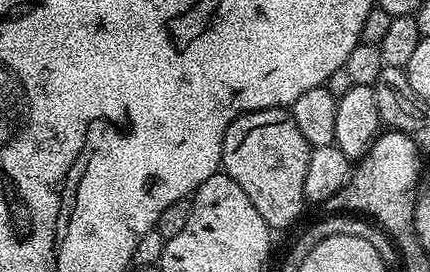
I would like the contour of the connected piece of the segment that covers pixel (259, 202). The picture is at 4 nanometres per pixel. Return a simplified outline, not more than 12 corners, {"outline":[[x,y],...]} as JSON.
{"outline":[[285,108],[244,113],[220,169],[260,219],[288,228],[307,204],[311,148]]}

